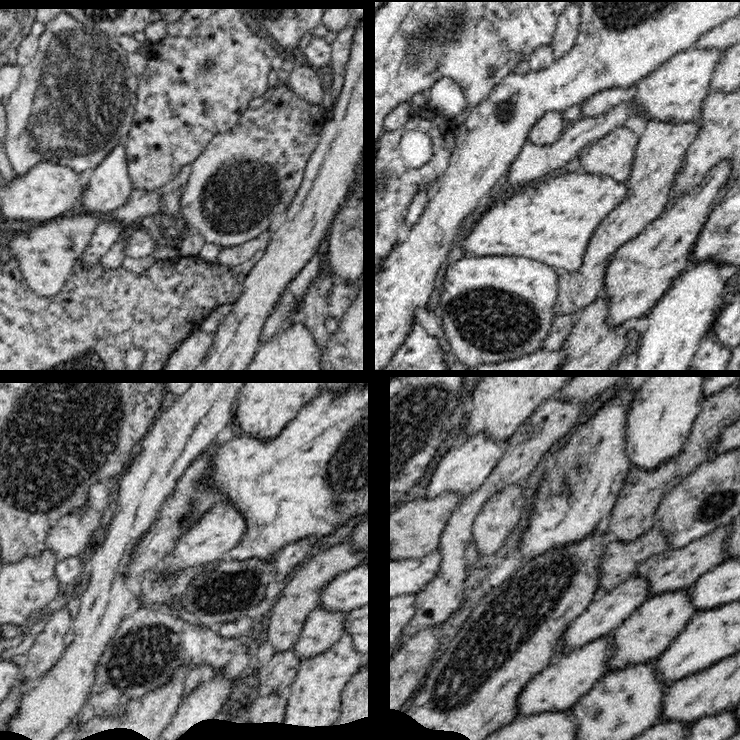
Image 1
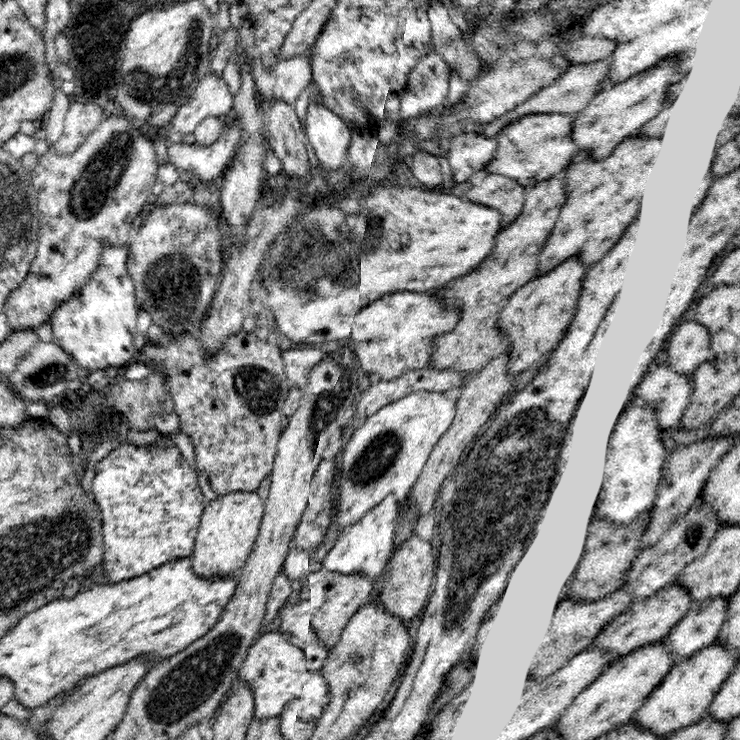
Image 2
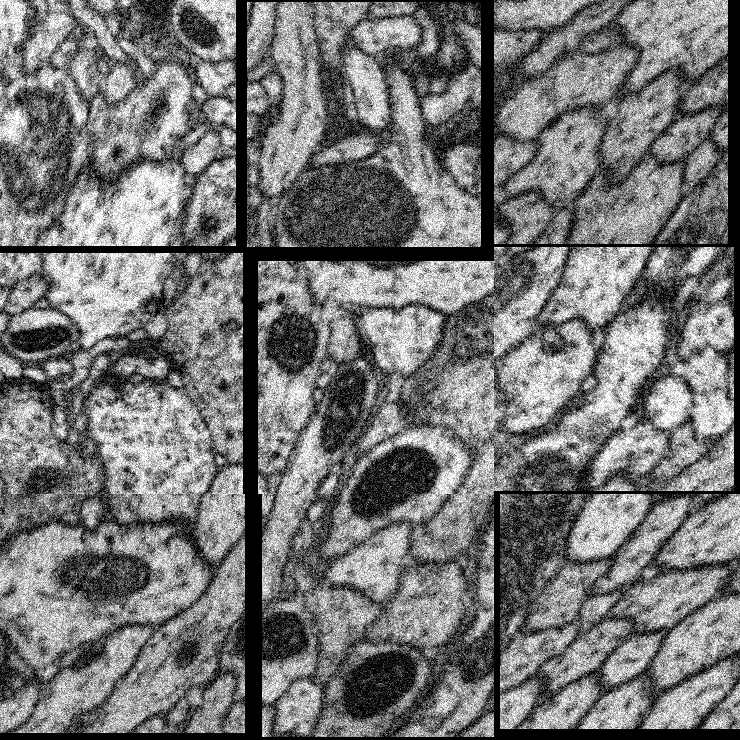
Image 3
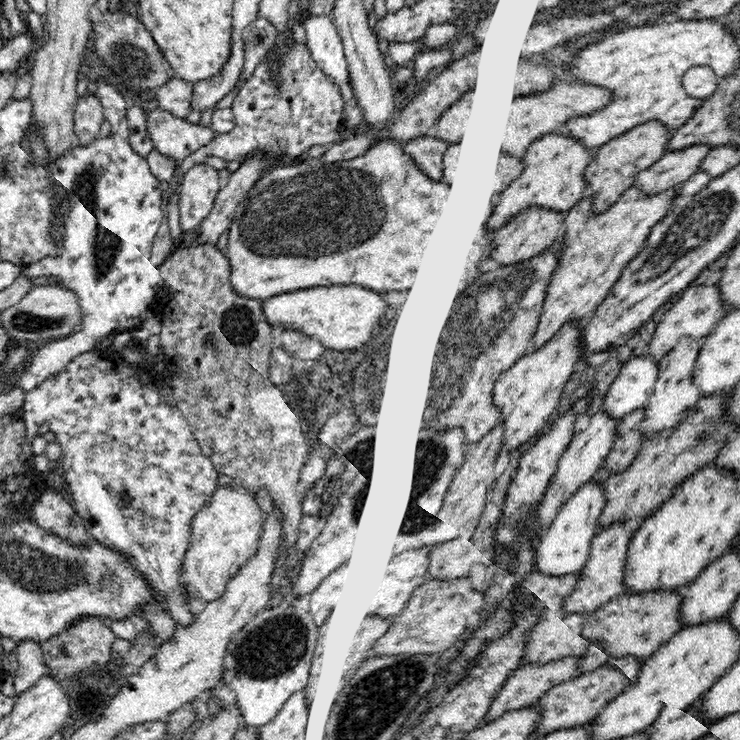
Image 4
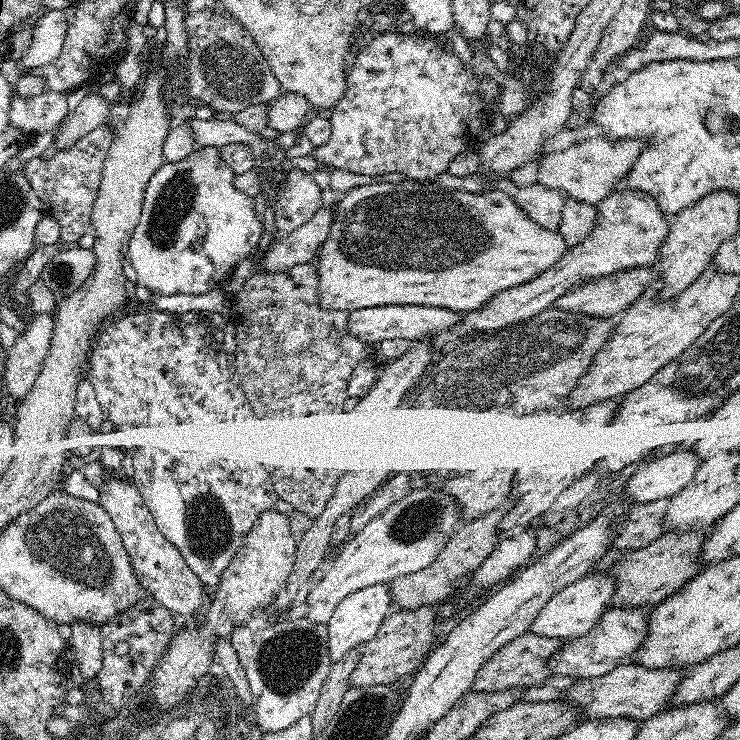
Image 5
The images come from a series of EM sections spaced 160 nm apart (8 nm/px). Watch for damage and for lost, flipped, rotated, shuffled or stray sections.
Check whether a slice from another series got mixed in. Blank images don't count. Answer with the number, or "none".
none

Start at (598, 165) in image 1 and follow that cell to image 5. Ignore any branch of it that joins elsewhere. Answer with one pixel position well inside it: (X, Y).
(608, 296)

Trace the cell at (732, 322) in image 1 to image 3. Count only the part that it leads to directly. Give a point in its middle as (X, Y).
(668, 407)

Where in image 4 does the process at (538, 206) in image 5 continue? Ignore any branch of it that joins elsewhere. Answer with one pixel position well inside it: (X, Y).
(428, 153)

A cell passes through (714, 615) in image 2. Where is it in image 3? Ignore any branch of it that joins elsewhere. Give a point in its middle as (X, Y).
(633, 657)

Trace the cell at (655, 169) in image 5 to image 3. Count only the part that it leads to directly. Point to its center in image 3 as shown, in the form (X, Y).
(692, 25)

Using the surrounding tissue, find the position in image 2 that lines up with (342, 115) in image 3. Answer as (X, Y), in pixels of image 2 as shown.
(289, 146)

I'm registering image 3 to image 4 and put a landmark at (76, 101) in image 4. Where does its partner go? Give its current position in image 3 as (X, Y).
(98, 91)

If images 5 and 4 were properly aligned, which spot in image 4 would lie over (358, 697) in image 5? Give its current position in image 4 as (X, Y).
(358, 685)

